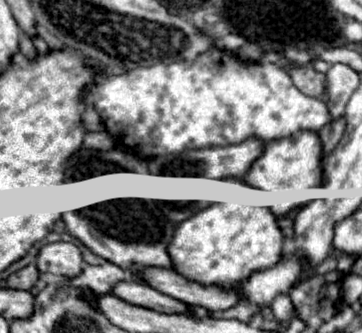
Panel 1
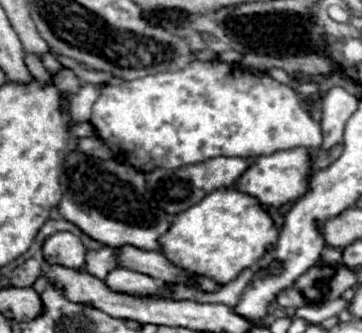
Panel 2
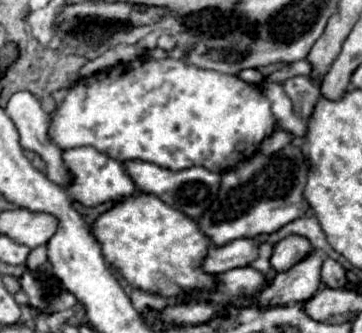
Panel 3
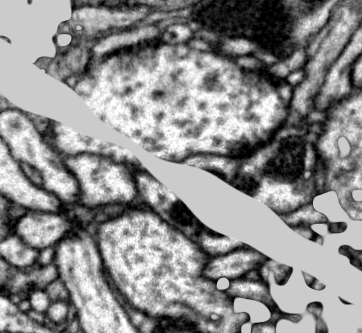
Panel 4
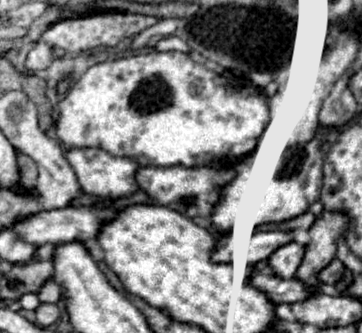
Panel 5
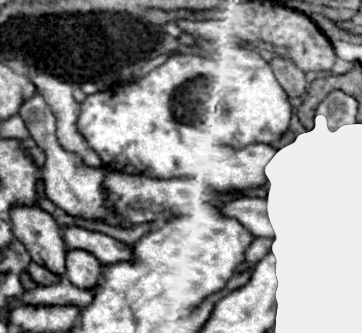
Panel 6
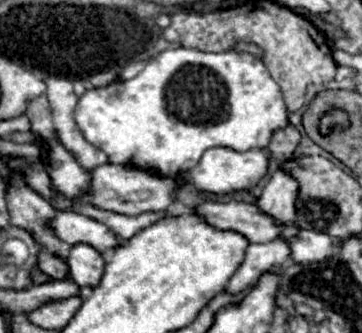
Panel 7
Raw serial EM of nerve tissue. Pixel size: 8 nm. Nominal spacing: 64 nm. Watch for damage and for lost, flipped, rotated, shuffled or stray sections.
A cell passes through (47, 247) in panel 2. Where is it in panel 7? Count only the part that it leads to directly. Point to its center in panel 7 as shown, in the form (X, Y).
(86, 266)

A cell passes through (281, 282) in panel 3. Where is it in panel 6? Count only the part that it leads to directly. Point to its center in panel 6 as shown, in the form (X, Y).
(31, 224)

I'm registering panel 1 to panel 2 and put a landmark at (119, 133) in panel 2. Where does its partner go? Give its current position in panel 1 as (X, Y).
(118, 121)

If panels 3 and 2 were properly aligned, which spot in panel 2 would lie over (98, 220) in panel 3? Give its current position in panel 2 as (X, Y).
(263, 220)

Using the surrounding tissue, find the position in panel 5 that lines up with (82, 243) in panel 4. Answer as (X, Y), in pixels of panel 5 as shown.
(73, 238)

